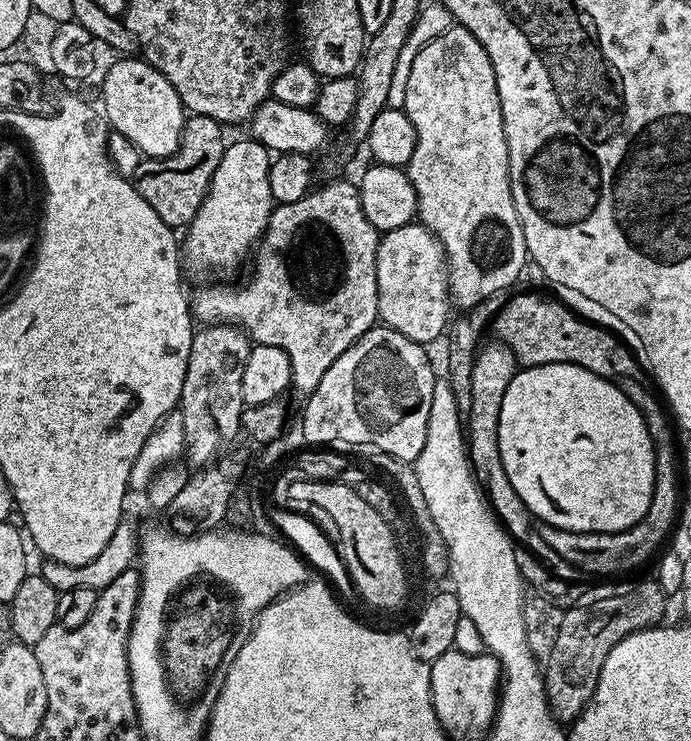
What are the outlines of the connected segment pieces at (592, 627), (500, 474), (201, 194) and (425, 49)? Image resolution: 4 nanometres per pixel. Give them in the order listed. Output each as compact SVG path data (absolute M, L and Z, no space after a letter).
M648 578L630 585L625 592L592 600L589 604L580 602L565 611L554 656L543 669L548 705L561 721L575 720L581 710L588 707L594 686L598 686L598 674L602 674L602 662L606 662L606 654L610 654L622 638L643 628L657 627L663 621L660 619L664 616L664 600L666 593L660 589L659 582Z
M502 342L491 343L485 343L477 351L470 378L470 410L466 414L466 443L472 475L475 476L497 520L503 524L509 537L517 545L534 553L559 580L575 581L578 576L576 569L570 566L570 562L565 562L559 554L554 554L554 550L550 550L546 542L542 542L542 538L535 530L533 517L522 502L522 498L518 498L514 486L510 486L510 478L506 478L504 473L498 446L498 418L502 410L502 398L506 394L506 386L510 386L510 382L516 377L518 365L516 356Z
M189 115L184 122L184 133L180 139L180 149L169 156L141 159L134 177L138 194L150 202L154 214L162 218L173 230L187 229L188 223L198 214L198 206L208 193L214 170L222 162L226 147L225 129L214 118Z
M451 27L417 50L404 80L402 107L410 122L414 122L416 131L414 154L406 166L416 195L416 214L419 223L433 232L444 248L448 294L451 303L463 310L491 296L507 293L530 257L510 190L508 147L494 66L482 42L478 42L470 30Z

